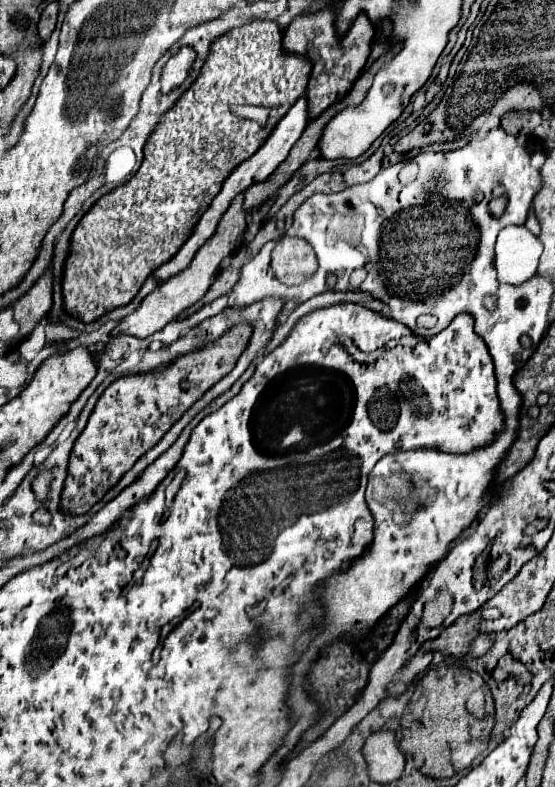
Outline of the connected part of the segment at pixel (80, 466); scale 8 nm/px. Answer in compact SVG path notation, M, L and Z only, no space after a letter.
M241 324L221 336L217 342L185 354L169 364L165 370L155 370L149 374L133 374L117 378L99 398L89 424L77 438L71 460L69 460L69 478L65 480L61 508L71 514L87 512L97 500L113 488L119 478L131 470L131 466L151 450L163 434L197 402L215 382L219 382L229 370L233 370L245 342L249 340L249 326Z

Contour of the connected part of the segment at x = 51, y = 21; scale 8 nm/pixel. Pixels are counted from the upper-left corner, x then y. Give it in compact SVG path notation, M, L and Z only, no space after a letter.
M51 2L41 18L39 18L39 24L37 24L37 34L41 40L47 40L51 36L51 32L55 30L55 22L57 22L57 2Z

